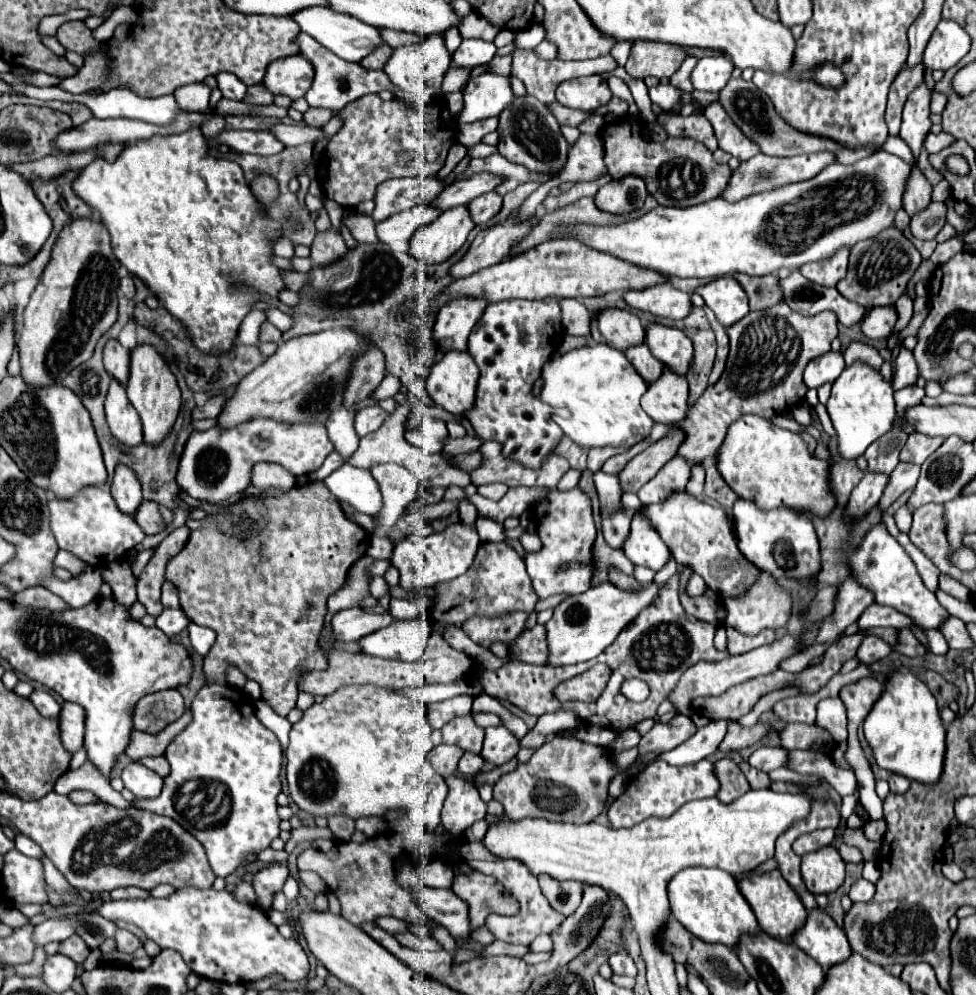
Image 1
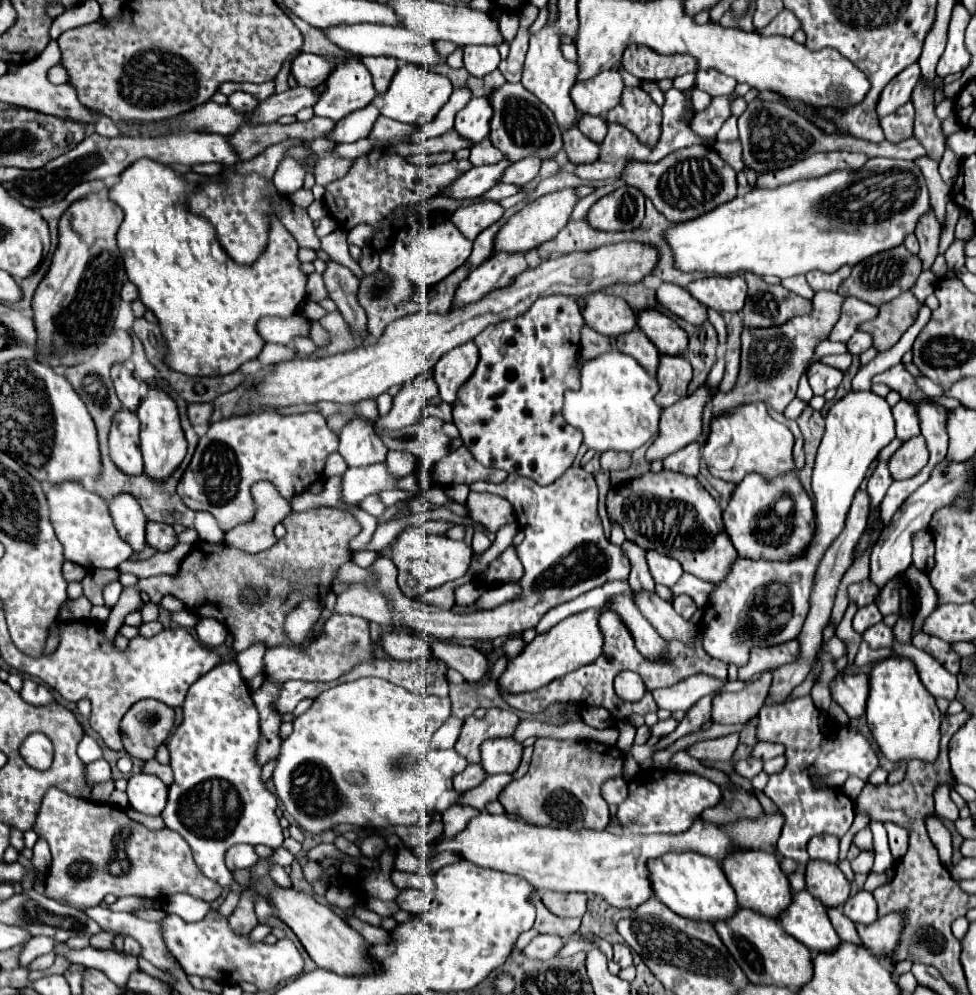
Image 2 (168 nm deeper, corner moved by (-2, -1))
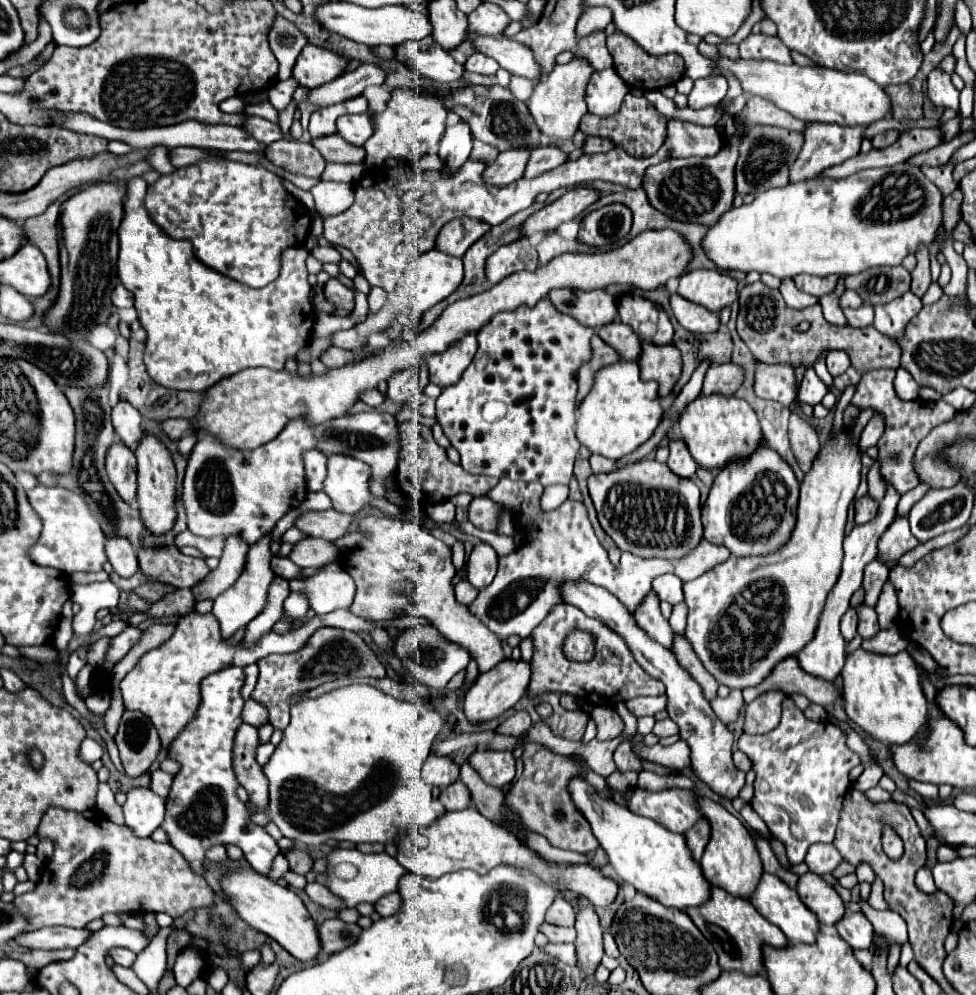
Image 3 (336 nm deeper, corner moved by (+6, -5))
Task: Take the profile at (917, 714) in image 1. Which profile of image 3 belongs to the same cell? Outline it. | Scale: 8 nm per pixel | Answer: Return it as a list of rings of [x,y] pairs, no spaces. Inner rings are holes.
[[[857,648],[847,654],[841,678],[845,714],[875,740],[885,744],[905,744],[923,730],[927,722],[927,700],[921,690],[917,664],[907,652],[883,656]]]

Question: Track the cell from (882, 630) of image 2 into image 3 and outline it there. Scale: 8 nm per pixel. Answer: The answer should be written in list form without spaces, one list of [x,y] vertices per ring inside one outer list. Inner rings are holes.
[[[861,604],[855,610],[857,610],[857,616],[859,616],[859,634],[863,638],[871,638],[873,634],[877,634],[879,632],[879,624],[877,624],[875,608],[871,608],[867,604]]]

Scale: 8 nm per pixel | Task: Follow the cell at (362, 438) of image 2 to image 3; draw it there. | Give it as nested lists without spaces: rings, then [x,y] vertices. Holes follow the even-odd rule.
[[[329,458],[329,472],[325,478],[323,492],[331,498],[333,510],[343,514],[357,514],[365,506],[373,506],[387,516],[399,516],[401,508],[393,506],[385,498],[375,498],[369,490],[369,466],[345,458]]]

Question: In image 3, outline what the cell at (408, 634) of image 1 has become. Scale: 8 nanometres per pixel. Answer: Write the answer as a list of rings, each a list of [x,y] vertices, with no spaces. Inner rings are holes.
[[[427,624],[427,626],[419,626],[419,628],[409,628],[407,630],[407,636],[399,636],[395,640],[395,654],[401,658],[403,662],[403,668],[409,670],[409,674],[425,684],[427,688],[445,688],[447,682],[463,672],[471,660],[469,652],[455,644],[455,642],[449,642],[433,624]]]

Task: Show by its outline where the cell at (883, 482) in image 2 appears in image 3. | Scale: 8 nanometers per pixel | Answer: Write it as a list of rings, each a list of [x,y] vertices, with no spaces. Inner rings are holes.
[[[867,494],[855,502],[855,524],[869,522],[873,514],[877,514],[877,502],[873,502],[873,498]]]

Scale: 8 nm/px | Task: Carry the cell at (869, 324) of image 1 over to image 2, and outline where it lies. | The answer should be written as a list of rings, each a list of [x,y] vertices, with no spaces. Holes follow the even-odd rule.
[[[859,330],[859,332],[855,332],[853,338],[847,342],[847,350],[849,350],[849,354],[863,354],[871,344],[873,344],[873,336],[871,336],[869,332]]]

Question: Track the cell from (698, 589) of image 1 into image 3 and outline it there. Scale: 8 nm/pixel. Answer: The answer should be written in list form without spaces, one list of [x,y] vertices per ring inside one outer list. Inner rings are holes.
[[[681,602],[673,608],[669,624],[673,626],[675,634],[681,634],[681,636],[685,634],[685,626],[687,626],[687,606],[685,606],[685,602]]]

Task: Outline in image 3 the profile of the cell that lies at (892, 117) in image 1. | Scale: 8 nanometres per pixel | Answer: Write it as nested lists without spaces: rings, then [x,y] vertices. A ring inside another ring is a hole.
[[[889,130],[889,132],[885,132],[885,134],[877,134],[871,142],[873,142],[873,148],[887,148],[887,146],[891,146],[893,142],[897,142],[897,138],[899,138],[899,134],[893,132],[893,130]]]

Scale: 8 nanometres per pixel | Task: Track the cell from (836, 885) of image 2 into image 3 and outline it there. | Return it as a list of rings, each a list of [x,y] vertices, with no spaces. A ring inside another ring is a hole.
[[[807,872],[799,878],[797,894],[823,926],[835,926],[845,914],[841,896],[813,872]]]

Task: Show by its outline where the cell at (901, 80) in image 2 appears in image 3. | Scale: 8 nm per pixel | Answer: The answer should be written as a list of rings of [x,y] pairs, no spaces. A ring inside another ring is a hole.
[[[807,122],[805,128],[805,142],[801,146],[801,152],[797,160],[789,166],[789,182],[799,182],[799,180],[811,180],[817,178],[823,170],[837,166],[853,156],[859,154],[859,146],[863,140],[863,132],[867,126],[861,126],[861,130],[853,128],[843,128],[843,126],[829,126],[829,124],[819,124],[819,122]]]

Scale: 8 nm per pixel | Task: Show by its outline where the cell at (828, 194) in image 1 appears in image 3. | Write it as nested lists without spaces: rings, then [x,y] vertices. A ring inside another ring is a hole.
[[[901,164],[901,166],[885,166],[885,168],[871,168],[871,170],[861,170],[857,174],[851,174],[847,178],[825,178],[825,176],[819,176],[815,180],[809,180],[809,182],[797,182],[797,184],[787,184],[783,188],[773,188],[769,192],[761,192],[755,196],[755,200],[751,204],[743,204],[741,208],[731,208],[729,212],[723,214],[723,218],[709,228],[705,240],[703,240],[703,246],[709,254],[709,258],[723,270],[743,270],[743,272],[751,272],[751,270],[757,270],[757,272],[769,272],[773,276],[779,276],[779,278],[793,278],[797,274],[813,274],[813,276],[829,276],[829,274],[839,274],[839,276],[847,276],[847,274],[859,274],[863,270],[869,270],[869,268],[877,268],[877,266],[901,266],[903,258],[907,254],[915,254],[917,248],[921,244],[929,246],[939,228],[943,224],[943,194],[941,190],[925,178],[925,174],[917,168],[917,166],[909,166],[909,164]]]

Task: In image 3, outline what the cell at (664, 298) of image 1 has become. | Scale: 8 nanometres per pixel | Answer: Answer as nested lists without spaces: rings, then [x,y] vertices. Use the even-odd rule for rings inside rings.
[[[679,294],[671,296],[671,308],[677,322],[689,332],[699,332],[699,334],[717,332],[721,326],[719,312],[713,312],[713,310],[707,310],[705,306],[689,302]]]

